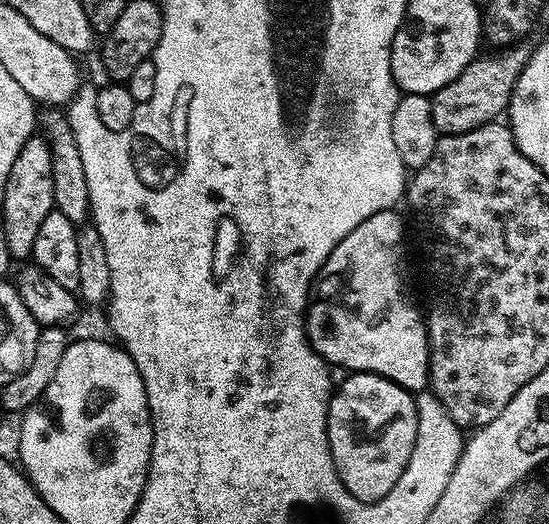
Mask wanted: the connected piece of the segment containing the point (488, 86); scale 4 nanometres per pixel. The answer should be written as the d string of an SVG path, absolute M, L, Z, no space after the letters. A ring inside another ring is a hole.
M475 59L447 87L432 94L431 115L438 134L452 135L466 133L484 125L496 122L497 117L509 108L509 97L513 94L513 84L517 82L517 73L509 70L506 63L487 63L483 59Z

